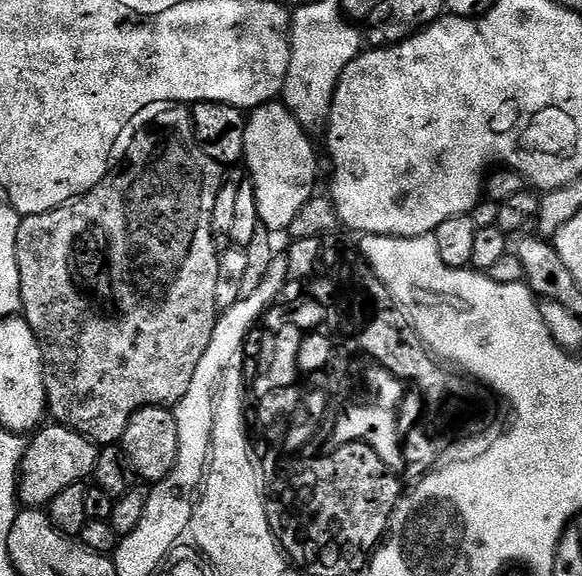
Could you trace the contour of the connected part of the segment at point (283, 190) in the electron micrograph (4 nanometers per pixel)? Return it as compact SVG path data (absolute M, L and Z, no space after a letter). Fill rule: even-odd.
M272 101L262 103L260 107L254 108L247 115L247 132L245 133L245 149L243 159L247 167L251 170L250 182L254 183L257 189L257 209L259 210L259 222L272 233L281 232L287 229L293 221L296 213L313 196L311 186L315 183L315 171L311 166L315 163L315 147L307 140L308 132L296 119L291 116L291 112L283 106L282 102Z

